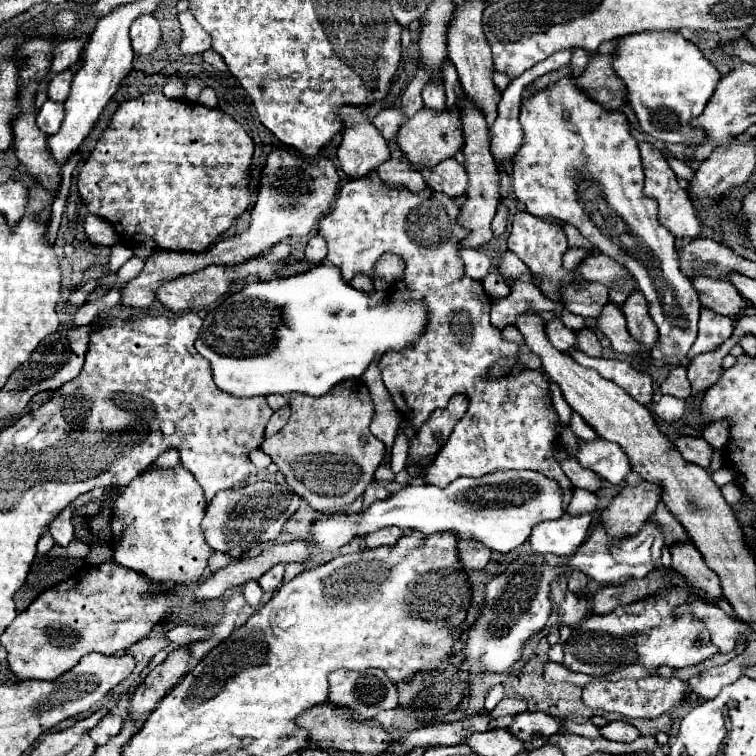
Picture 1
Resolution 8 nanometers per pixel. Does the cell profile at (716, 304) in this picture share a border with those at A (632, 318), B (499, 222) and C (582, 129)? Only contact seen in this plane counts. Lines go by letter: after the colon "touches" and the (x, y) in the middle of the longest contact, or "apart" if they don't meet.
A: apart
B: apart
C: touches (697, 294)

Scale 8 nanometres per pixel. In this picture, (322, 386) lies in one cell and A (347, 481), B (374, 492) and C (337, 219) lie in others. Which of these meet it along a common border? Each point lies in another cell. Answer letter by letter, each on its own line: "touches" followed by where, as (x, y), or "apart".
A: touches (324, 393)
B: apart
C: touches (418, 337)

